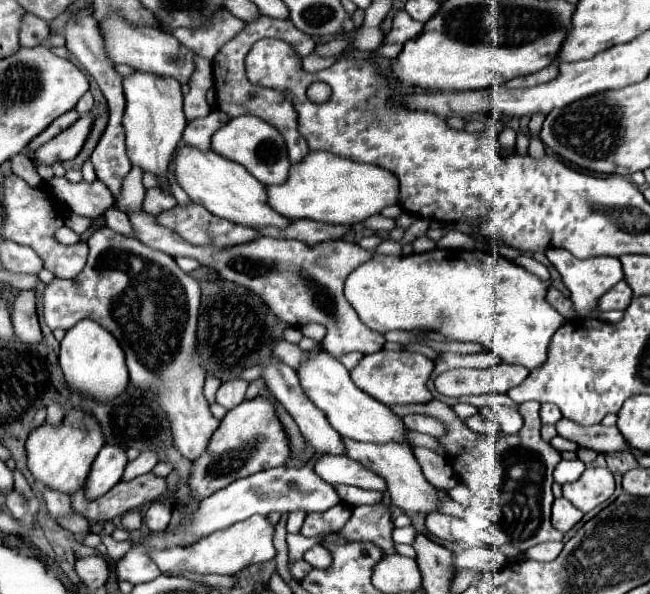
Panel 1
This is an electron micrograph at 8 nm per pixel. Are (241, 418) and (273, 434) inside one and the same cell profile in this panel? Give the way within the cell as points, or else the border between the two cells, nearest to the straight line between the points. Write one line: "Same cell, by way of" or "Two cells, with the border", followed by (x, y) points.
Same cell, by way of (243, 427)

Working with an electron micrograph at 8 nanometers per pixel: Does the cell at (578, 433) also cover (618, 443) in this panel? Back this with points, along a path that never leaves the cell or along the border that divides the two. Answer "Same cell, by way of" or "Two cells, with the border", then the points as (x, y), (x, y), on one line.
Same cell, by way of (600, 442)

